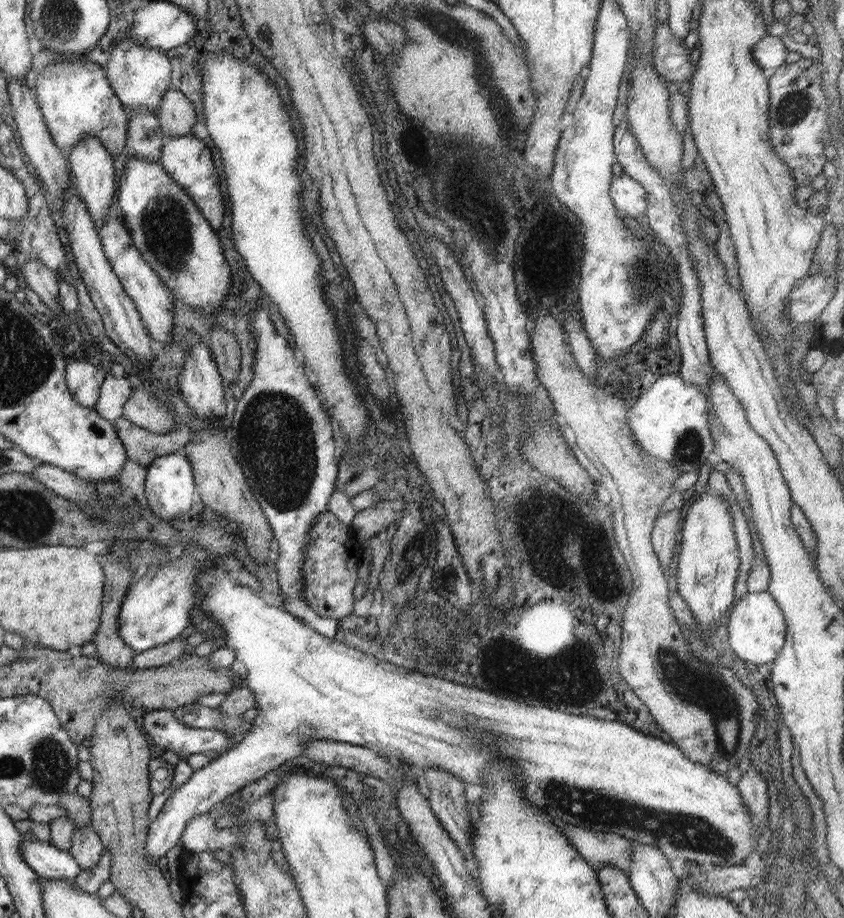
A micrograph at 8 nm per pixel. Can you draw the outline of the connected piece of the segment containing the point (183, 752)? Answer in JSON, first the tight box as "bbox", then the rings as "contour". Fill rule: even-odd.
{"bbox":[142,710,236,759],"contour":[[[151,710],[143,718],[142,728],[148,733],[151,743],[176,752],[180,759],[186,759],[196,752],[224,752],[236,746],[236,742],[231,742],[224,731],[190,728],[176,719],[171,710]]]}

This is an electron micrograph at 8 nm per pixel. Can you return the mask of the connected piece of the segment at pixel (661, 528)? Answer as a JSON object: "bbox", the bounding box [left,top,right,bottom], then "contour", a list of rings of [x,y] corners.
{"bbox":[651,507,683,572],"contour":[[[682,507],[659,513],[653,524],[651,543],[662,563],[664,572],[667,572],[672,556],[678,550],[680,532],[682,532],[680,518],[683,518]]]}

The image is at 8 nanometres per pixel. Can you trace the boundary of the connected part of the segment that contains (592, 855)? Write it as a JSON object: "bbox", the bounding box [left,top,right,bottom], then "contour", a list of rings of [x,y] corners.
{"bbox":[554,819,632,873],"contour":[[[554,819],[554,825],[564,833],[568,843],[576,848],[582,857],[594,870],[603,866],[613,866],[629,873],[631,867],[632,842],[618,834],[597,832],[580,828],[572,824]]]}

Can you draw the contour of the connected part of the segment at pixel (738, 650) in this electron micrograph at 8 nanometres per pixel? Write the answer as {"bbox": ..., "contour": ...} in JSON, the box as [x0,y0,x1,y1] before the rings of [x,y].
{"bbox":[725,592,787,665],"contour":[[[767,592],[747,593],[746,596],[738,600],[730,608],[731,613],[725,616],[725,623],[727,631],[729,632],[729,643],[735,654],[748,663],[753,664],[767,664],[771,665],[773,660],[780,654],[785,643],[785,634],[787,624],[785,623],[785,616],[783,610],[778,607],[774,598]]]}

